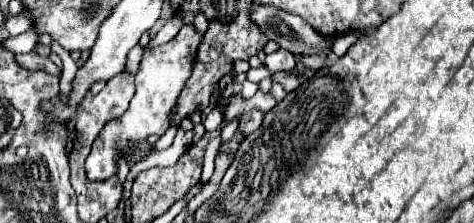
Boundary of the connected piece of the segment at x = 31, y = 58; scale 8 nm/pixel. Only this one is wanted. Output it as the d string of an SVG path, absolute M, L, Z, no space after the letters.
M36 52L18 54L16 60L18 60L20 66L24 66L24 68L28 68L28 70L44 70L44 72L54 74L54 76L60 76L60 74L62 74L62 70L60 70L54 62L50 62L50 58L42 58L42 56L38 56Z

